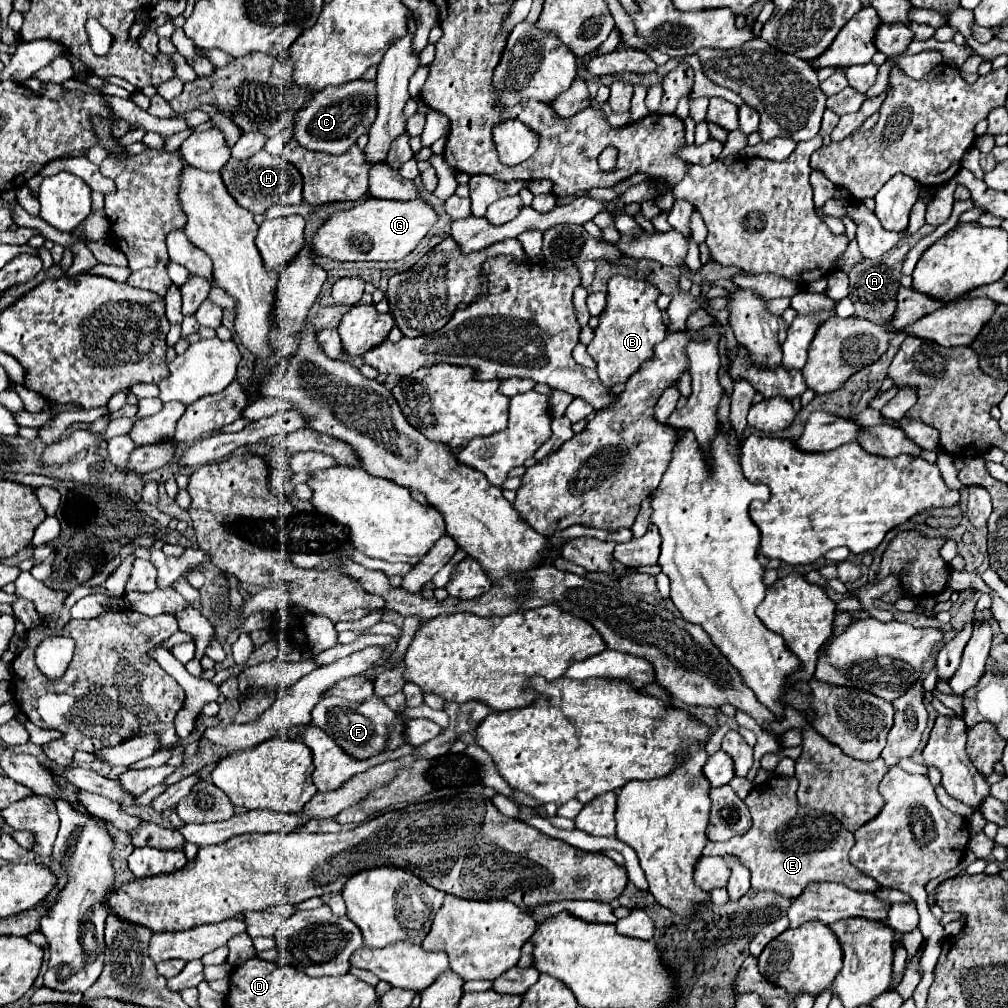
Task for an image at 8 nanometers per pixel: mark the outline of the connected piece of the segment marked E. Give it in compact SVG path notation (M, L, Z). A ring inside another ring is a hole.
M772 775L764 785L756 785L750 795L746 797L746 805L752 815L752 827L744 835L732 837L724 843L716 843L708 839L708 845L704 845L704 855L736 855L742 859L742 863L750 869L752 875L752 889L756 891L774 891L780 893L782 897L798 897L806 883L810 881L834 881L834 883L844 883L852 887L860 887L862 891L876 891L878 885L870 877L864 877L856 867L850 865L848 861L848 851L854 845L854 835L842 827L840 821L836 821L832 815L816 809L806 809L796 803L796 789L798 781L796 777L780 777Z

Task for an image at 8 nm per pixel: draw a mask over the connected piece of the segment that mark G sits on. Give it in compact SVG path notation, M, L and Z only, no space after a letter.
M368 197L352 209L332 213L308 243L310 251L338 261L398 261L404 259L436 223L436 213L422 199L384 201Z

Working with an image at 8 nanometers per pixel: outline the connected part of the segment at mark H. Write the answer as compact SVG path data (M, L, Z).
M258 151L256 155L252 155L246 161L238 161L238 159L230 159L226 163L226 167L220 171L222 181L226 183L230 195L238 201L238 205L242 205L244 209L252 211L252 213L264 213L268 207L276 205L276 203L284 203L284 205L300 205L302 203L302 177L300 171L288 163L282 155L270 155L268 151Z

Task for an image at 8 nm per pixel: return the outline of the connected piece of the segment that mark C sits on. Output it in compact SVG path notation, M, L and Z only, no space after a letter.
M368 79L350 81L342 87L328 87L320 93L314 93L314 99L304 105L296 117L294 139L310 151L324 151L332 155L346 153L356 145L360 135L366 135L376 119L376 83Z

